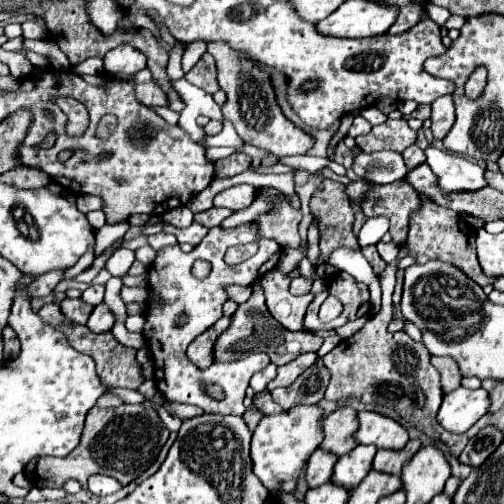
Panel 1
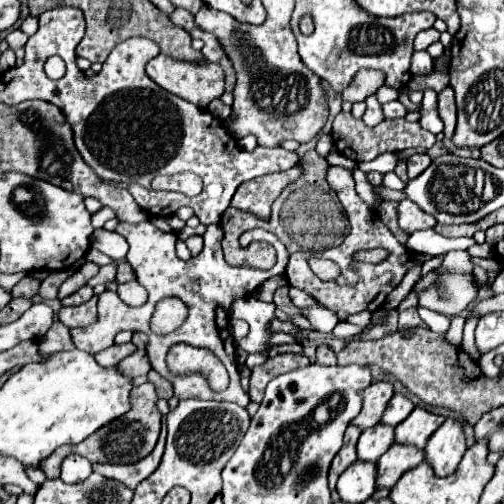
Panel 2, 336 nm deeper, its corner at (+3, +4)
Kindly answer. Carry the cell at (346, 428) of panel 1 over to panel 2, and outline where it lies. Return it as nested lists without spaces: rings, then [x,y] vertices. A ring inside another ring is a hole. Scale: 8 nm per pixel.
[[[374,382],[372,386],[368,386],[364,390],[362,412],[352,420],[352,424],[356,424],[362,430],[376,426],[392,396],[394,396],[394,386],[390,382]]]

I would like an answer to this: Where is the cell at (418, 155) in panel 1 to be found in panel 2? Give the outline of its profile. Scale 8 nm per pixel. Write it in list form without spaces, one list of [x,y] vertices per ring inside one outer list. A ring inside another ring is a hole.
[[[412,154],[408,158],[408,178],[412,180],[412,178],[420,176],[420,172],[424,172],[424,168],[428,168],[430,162],[432,160],[430,160],[428,154]]]

